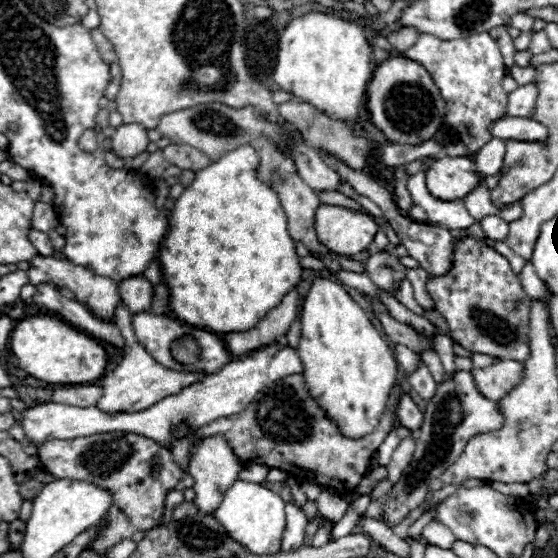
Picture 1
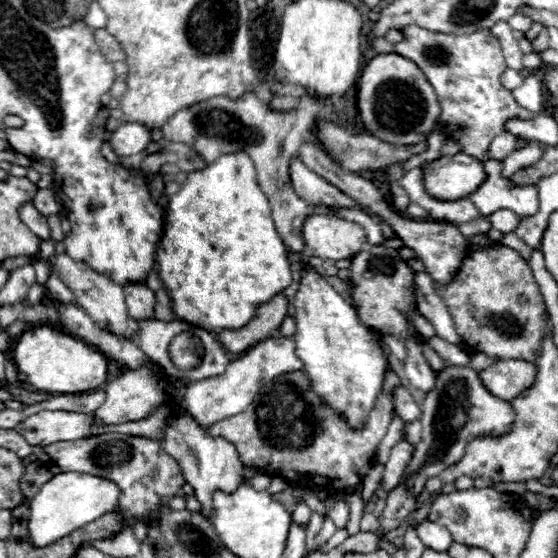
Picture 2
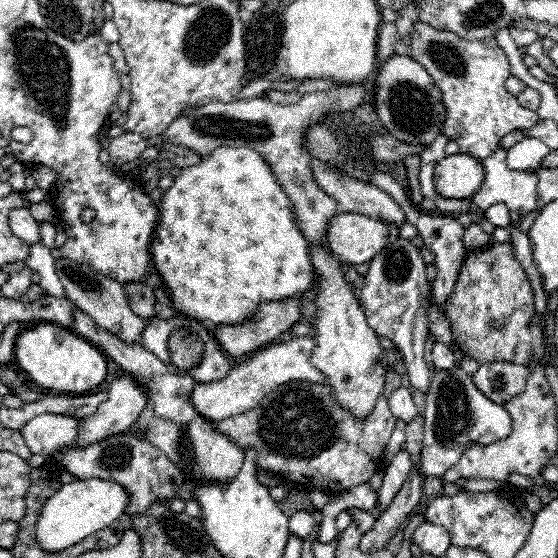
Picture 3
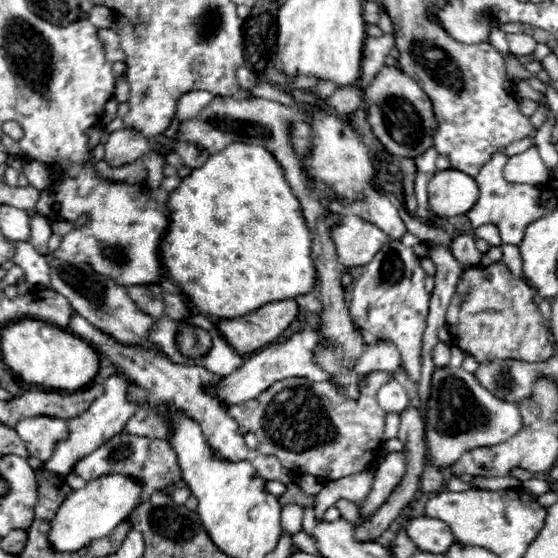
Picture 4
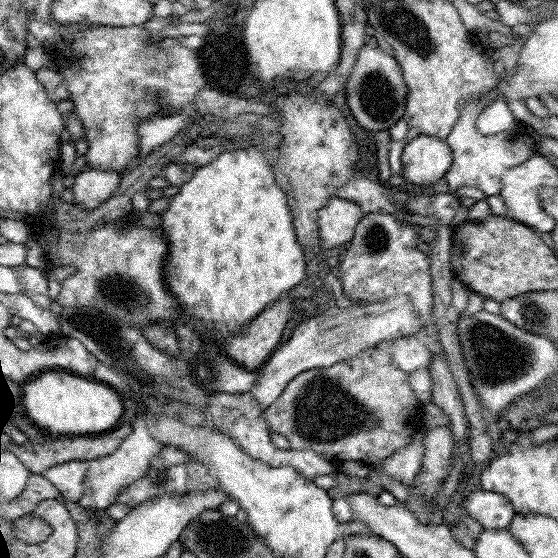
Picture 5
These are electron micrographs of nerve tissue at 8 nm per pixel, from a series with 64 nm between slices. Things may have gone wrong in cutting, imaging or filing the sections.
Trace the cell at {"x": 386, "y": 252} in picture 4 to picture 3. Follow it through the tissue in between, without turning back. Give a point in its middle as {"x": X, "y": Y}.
{"x": 395, "y": 292}

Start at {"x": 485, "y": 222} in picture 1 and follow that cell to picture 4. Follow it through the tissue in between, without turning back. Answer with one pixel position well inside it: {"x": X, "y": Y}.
{"x": 487, "y": 232}

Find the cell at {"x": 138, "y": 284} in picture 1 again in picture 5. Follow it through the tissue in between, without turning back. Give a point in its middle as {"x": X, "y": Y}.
{"x": 165, "y": 338}

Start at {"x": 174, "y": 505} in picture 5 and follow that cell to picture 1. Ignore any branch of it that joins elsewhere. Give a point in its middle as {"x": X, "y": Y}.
{"x": 65, "y": 508}

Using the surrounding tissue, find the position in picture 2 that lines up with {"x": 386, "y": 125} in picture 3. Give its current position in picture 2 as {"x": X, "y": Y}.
{"x": 368, "y": 130}

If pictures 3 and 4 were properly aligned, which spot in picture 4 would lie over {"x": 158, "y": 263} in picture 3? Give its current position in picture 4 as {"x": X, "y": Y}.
{"x": 166, "y": 263}

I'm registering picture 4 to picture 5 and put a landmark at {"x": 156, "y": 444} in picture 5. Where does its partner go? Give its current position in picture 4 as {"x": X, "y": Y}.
{"x": 124, "y": 411}

